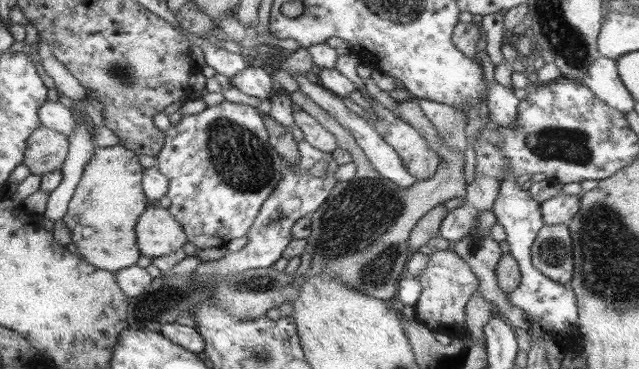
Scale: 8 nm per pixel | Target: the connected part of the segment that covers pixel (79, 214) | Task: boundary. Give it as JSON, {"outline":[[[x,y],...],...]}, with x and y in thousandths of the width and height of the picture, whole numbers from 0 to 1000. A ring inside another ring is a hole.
{"outline":[[[188,388],[167,398],[149,396],[106,545],[103,580],[95,599],[110,631],[111,659],[119,667],[119,691],[150,729],[178,740],[211,718],[219,696],[210,610],[233,553],[221,512],[222,461],[213,417]],[[131,615],[142,615],[147,631],[131,642]]]}

